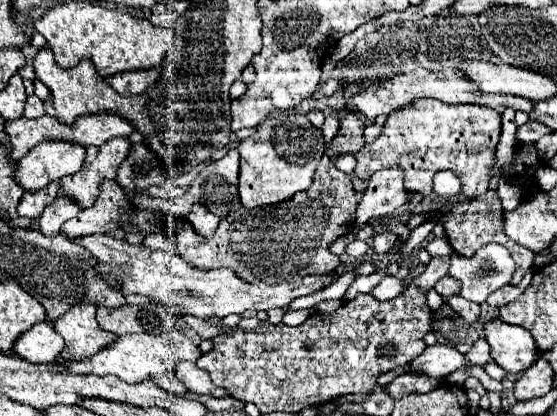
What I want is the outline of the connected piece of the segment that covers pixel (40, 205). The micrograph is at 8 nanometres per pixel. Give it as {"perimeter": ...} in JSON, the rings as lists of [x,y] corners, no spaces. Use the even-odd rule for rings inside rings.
{"perimeter":[[[52,181],[50,185],[46,185],[44,189],[38,191],[26,191],[18,203],[18,215],[20,217],[30,217],[30,219],[38,219],[44,211],[44,207],[48,203],[52,203],[58,195],[60,189],[60,181]]]}

